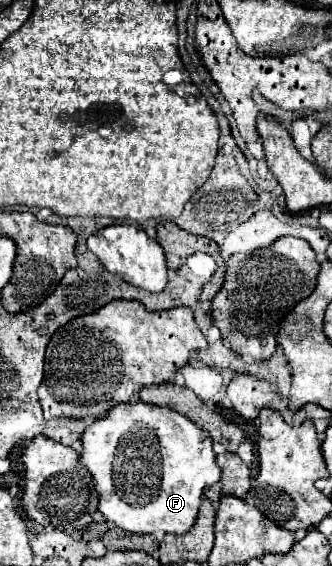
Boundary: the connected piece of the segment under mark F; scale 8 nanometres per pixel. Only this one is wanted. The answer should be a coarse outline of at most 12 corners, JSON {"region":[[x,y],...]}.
{"region":[[132,400],[82,436],[104,518],[186,534],[210,436]]}

